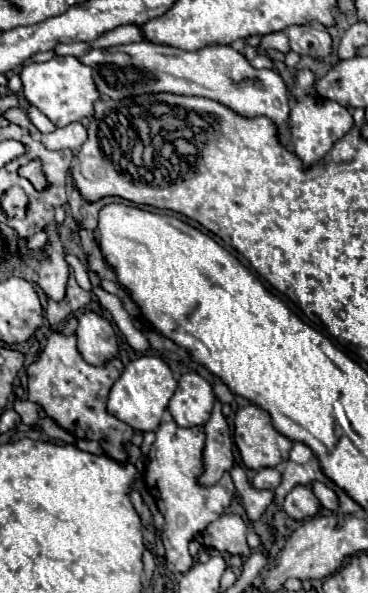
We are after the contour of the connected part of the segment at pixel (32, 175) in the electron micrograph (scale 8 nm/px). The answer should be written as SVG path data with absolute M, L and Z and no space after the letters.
M32 160L30 164L22 166L18 172L20 172L20 176L28 178L34 184L34 188L38 188L38 190L46 188L46 178L42 176L42 166L40 166L38 160Z

